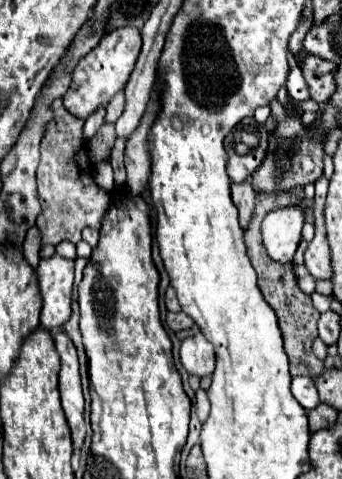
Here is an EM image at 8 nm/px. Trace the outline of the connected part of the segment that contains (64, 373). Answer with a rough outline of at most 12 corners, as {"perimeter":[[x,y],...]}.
{"perimeter":[[60,329],[54,337],[62,407],[74,453],[84,443],[84,397],[78,355]]}

